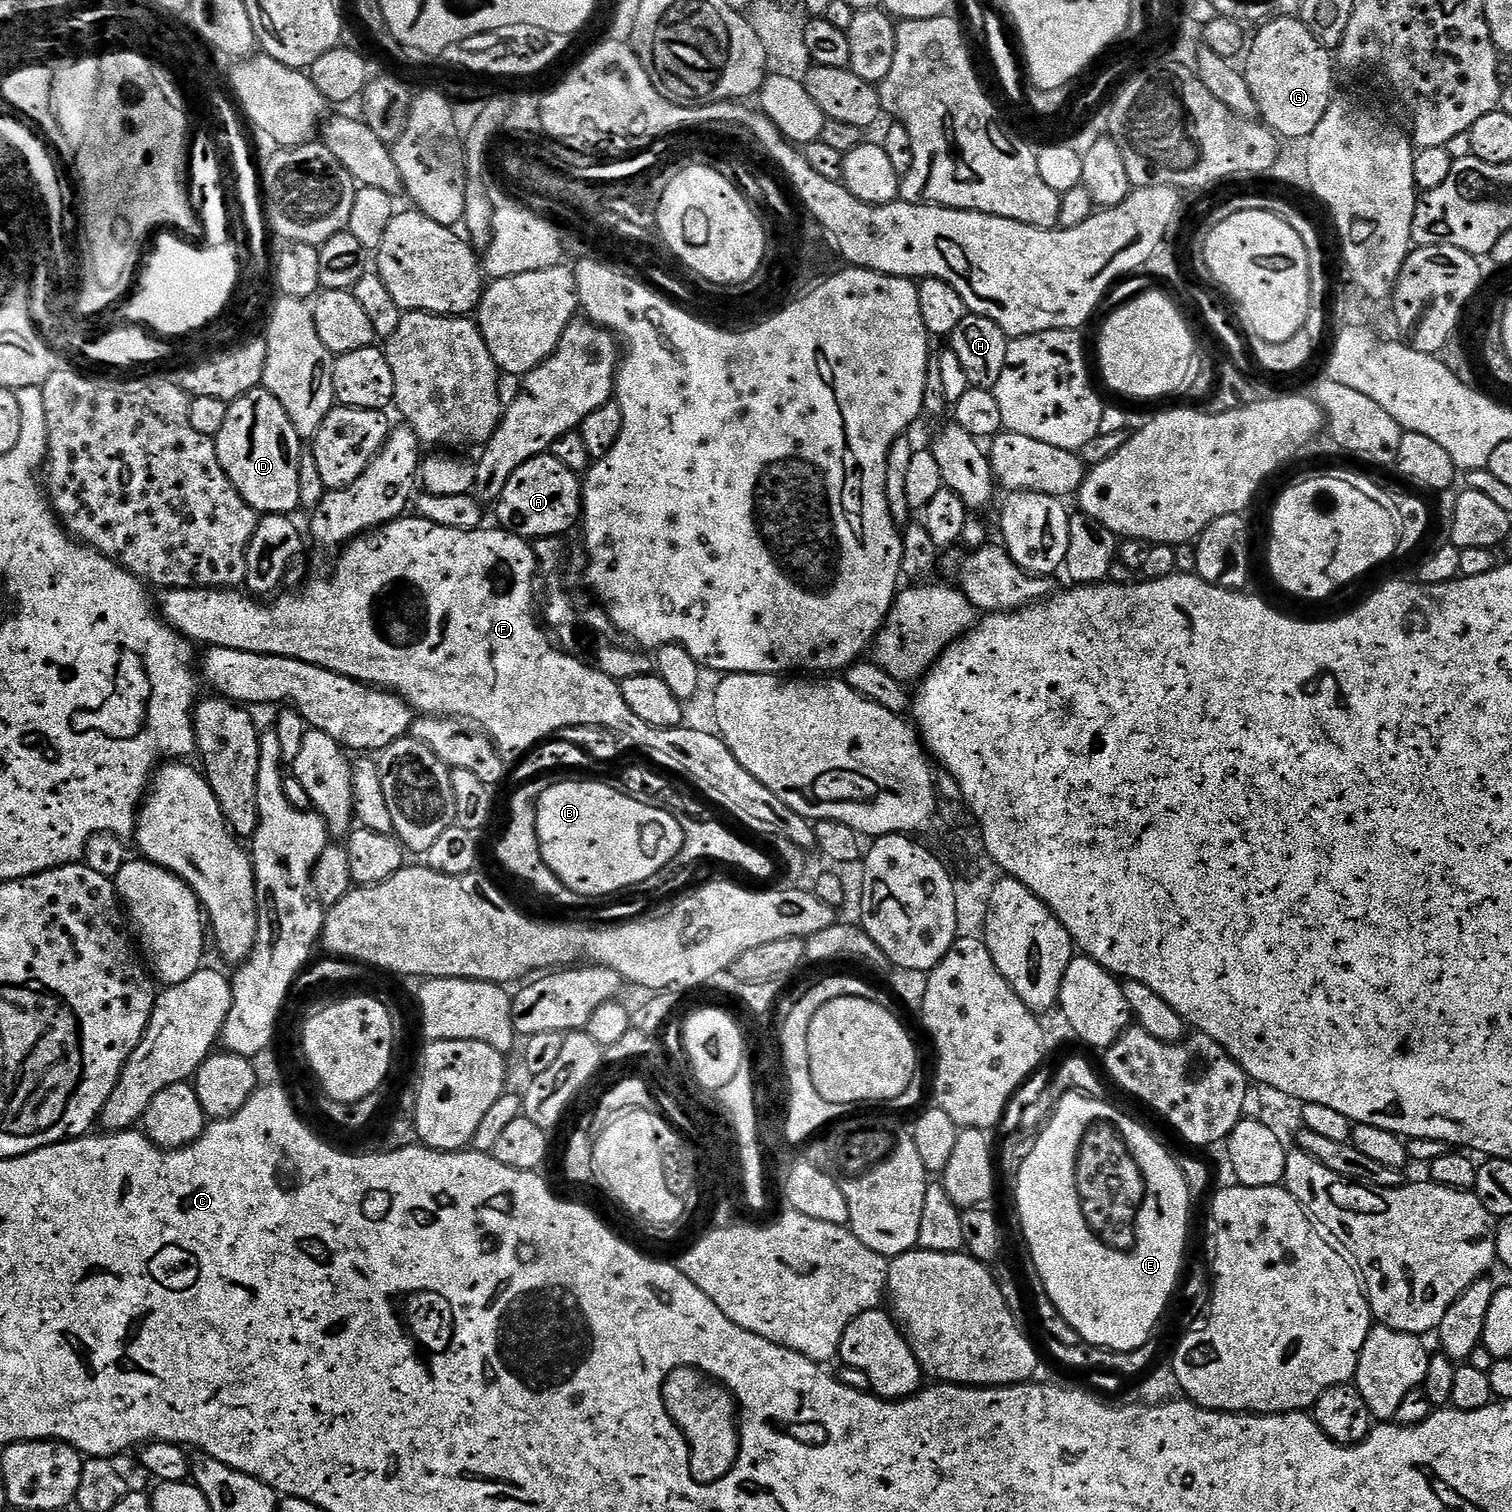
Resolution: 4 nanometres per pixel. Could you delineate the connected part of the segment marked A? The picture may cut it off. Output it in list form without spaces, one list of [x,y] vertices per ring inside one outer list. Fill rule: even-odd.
[[[551,454],[533,456],[530,462],[518,466],[518,470],[514,470],[514,474],[506,482],[506,490],[502,490],[499,500],[494,505],[496,516],[500,519],[497,520],[499,527],[529,542],[550,536],[563,537],[575,524],[577,527],[581,523],[583,510],[584,489],[581,477],[575,472],[566,470],[566,466],[562,466],[562,462],[558,462],[558,458]]]

